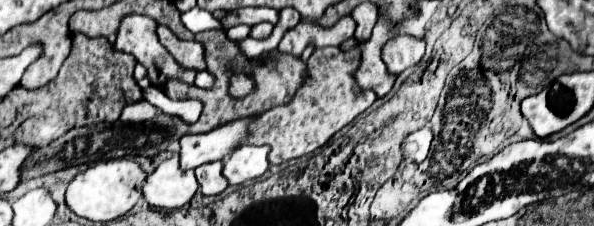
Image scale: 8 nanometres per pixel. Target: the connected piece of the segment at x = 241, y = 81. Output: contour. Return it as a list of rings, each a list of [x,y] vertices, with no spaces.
[[[235,76],[233,78],[233,82],[231,82],[231,94],[235,98],[241,98],[241,96],[249,94],[251,90],[253,90],[253,82],[249,78],[245,78],[245,76]]]

